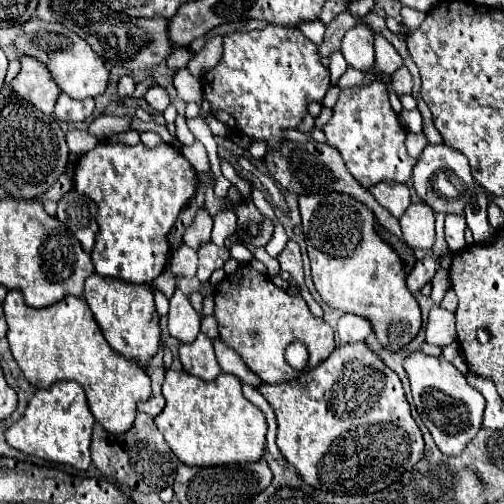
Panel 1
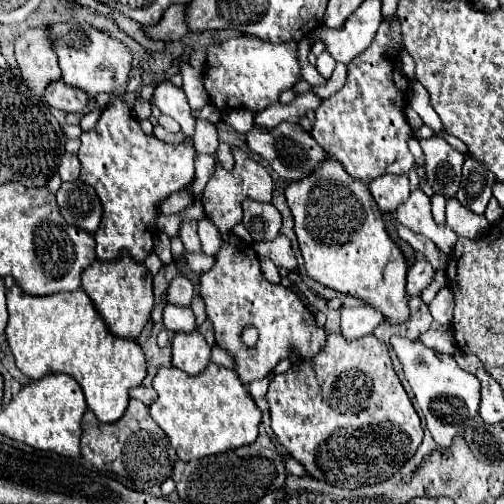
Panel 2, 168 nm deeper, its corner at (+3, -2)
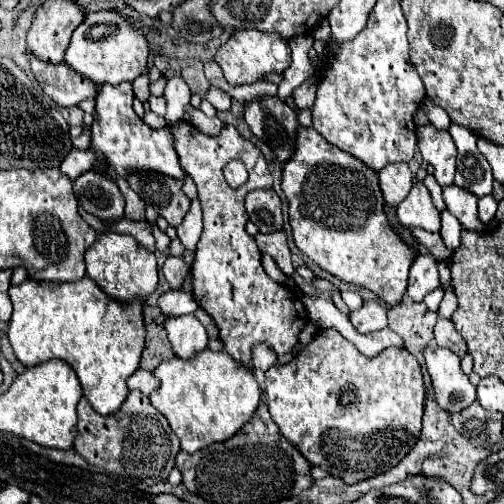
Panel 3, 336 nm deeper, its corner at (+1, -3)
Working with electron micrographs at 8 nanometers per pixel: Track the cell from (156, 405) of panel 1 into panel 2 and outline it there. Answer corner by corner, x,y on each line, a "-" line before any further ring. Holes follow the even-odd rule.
136,387
136,389
130,389
130,397
132,399
138,399
138,401
142,401
146,407
150,407
152,403
154,403
154,399
156,399
156,391
152,389
152,387

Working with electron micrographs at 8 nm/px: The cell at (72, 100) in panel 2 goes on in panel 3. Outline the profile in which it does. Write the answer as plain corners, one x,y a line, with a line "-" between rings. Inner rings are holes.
28,52
32,74
38,80
40,88
58,104
58,106
78,106
86,98
94,98
98,92
96,82
86,76
76,74
68,64
48,64

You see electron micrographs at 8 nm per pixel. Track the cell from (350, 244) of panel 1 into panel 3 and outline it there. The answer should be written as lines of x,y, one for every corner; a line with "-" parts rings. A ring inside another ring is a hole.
314,128
296,130
296,152
282,170
282,190
290,202
290,226
296,246
318,266
342,282
350,282
378,294
386,304
398,304
406,292
408,270
416,258
400,236
390,228
384,214
384,198
378,186
378,174
352,154
328,144

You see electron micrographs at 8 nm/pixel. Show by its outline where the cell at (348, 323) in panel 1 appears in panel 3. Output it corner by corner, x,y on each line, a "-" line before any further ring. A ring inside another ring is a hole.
368,300
368,302
364,302
364,306
360,310
350,314
350,322
362,334
372,334
372,332
384,330
388,326
386,306
382,302

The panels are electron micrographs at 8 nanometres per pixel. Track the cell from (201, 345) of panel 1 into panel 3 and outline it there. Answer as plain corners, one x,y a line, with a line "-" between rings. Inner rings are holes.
194,314
170,318
166,322
166,332
168,332
168,340
172,342
174,352
182,358
194,356
196,352
208,346
206,328
198,322

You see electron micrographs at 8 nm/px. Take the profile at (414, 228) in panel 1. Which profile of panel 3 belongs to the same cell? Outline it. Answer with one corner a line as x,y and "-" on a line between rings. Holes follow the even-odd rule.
416,182
404,202
396,208
400,222
406,228
424,228
428,232
440,232
440,212
432,204
430,192
422,182

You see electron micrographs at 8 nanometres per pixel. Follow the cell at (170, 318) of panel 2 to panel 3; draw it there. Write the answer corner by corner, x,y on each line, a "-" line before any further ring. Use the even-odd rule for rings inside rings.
168,290
158,298
158,306
162,314
168,316
184,316
184,314
194,314
198,304
194,302
190,292
184,290

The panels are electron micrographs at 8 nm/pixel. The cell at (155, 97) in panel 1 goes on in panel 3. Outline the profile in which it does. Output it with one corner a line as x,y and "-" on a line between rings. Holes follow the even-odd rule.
172,76
166,84
164,98
168,102
168,112
166,112
166,122
172,124
176,120
184,118
184,106
190,102
190,88
184,82
182,76

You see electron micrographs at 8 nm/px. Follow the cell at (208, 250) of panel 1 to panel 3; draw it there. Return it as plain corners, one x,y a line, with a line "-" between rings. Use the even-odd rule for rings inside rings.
142,170
130,172
128,184
148,206
166,218
170,226
178,226
180,220
184,220
184,212
188,212
190,200
182,192
182,180
154,170

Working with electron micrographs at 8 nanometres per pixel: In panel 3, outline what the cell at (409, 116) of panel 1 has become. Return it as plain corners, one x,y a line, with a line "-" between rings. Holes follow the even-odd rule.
452,124
448,132
458,148
456,184
460,188
468,188
478,198
490,194
492,192
492,168
476,146
478,136
472,130
458,126
458,124

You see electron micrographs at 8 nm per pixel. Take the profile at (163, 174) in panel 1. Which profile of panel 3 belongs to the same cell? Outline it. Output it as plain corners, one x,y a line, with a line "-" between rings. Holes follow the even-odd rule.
120,82
116,86
102,84
96,94
96,106
94,106
94,122
92,122
92,150
100,152
106,160
104,166
96,166
96,172
106,174
108,178
124,176
132,170
156,170
164,172
172,178
184,178
184,170
180,168
176,150
172,148
172,134
168,132
168,126
162,130
154,130
146,126
132,108
134,92
132,82

